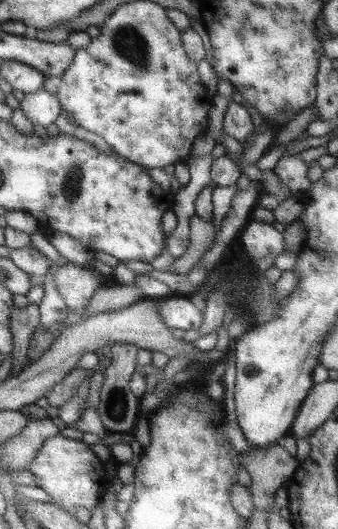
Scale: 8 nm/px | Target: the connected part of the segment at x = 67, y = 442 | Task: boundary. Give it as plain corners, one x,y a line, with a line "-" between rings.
61,434
48,437
27,469
36,477
36,485
52,497
50,504
68,513
76,513
80,509
92,513
96,506
103,503
103,497
110,488
105,463
92,452
91,447
82,440
68,439

